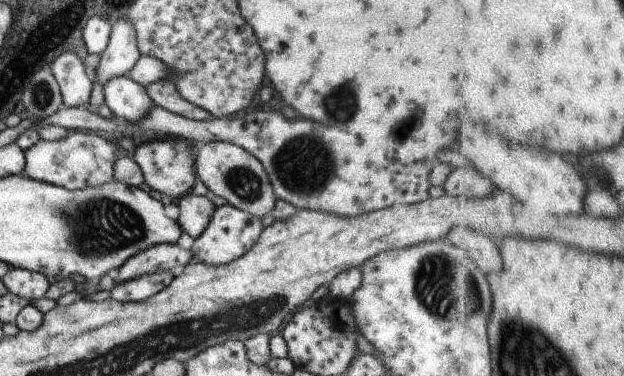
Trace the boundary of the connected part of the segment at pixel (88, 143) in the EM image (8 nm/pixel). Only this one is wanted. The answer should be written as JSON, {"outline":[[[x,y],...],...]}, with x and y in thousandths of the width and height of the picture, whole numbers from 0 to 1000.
{"outline":[[[114,346],[103,367],[88,375],[64,370],[42,404],[37,460],[59,481],[88,487],[107,503],[133,503],[178,484],[189,418],[197,396],[167,364],[136,346]]]}

